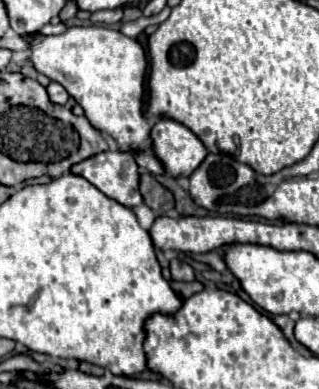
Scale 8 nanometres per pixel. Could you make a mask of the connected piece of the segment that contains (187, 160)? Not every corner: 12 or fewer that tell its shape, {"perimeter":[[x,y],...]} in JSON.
{"perimeter":[[160,119],[152,153],[174,179],[190,177],[208,155],[188,127]]}

